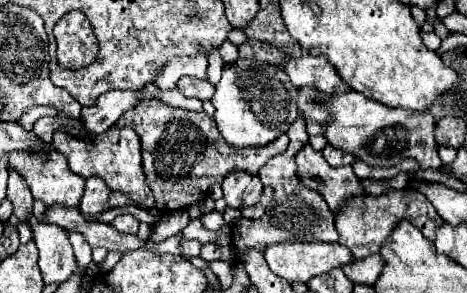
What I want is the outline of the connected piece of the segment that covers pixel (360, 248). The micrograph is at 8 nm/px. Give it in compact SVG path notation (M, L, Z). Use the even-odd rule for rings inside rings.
M403 188L399 192L387 192L375 200L371 200L369 196L365 196L365 200L361 200L361 198L349 200L335 214L335 228L339 232L339 244L347 246L351 250L351 254L357 260L361 260L371 254L379 254L381 246L387 242L387 238L391 236L391 232L395 230L395 226L401 220L409 220L415 228L421 230L421 234L427 240L435 240L437 228L443 224L443 218L437 214L435 206L427 200L427 196L423 196L421 192L415 192L411 188Z

